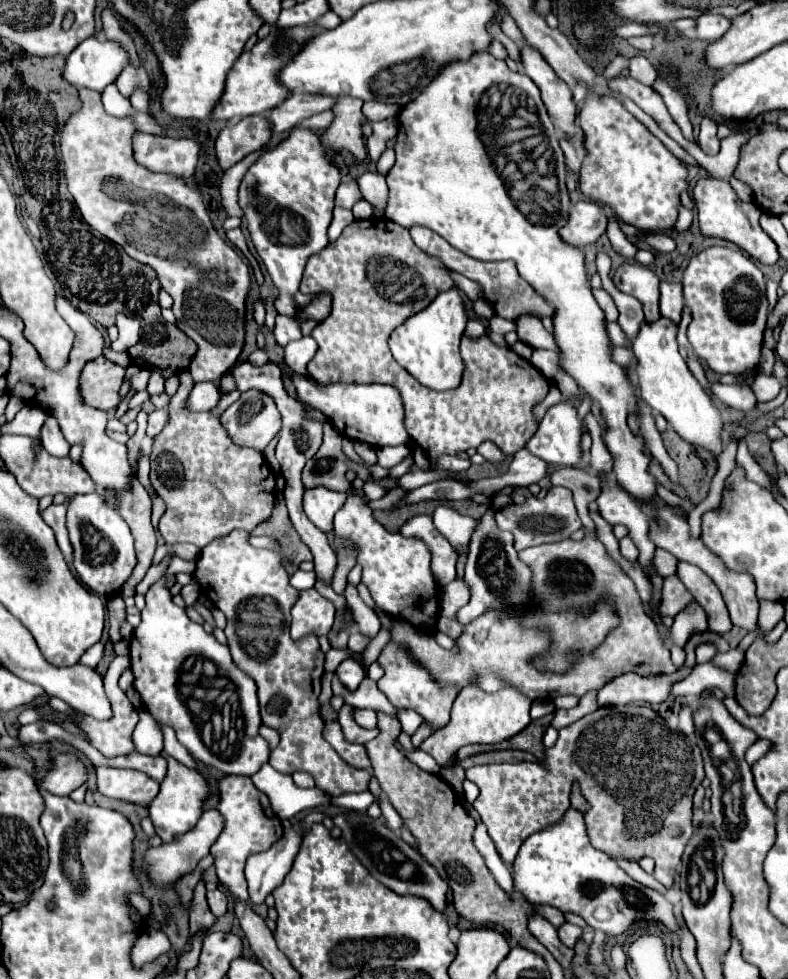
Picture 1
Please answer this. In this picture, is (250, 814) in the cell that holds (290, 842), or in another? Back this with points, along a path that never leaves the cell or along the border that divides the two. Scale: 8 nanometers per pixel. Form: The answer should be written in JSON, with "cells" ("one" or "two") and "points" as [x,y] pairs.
{"cells":"two","points":[[249,901],[245,877],[246,860],[252,854],[269,850],[282,838],[284,830]]}

